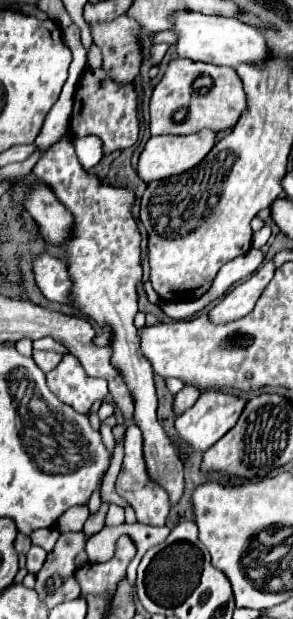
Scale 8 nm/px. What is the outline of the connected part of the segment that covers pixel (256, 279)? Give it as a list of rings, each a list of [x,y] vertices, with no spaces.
[[[267,262],[261,266],[255,274],[251,274],[245,282],[237,284],[229,294],[221,298],[217,306],[209,310],[209,320],[213,324],[229,324],[235,322],[235,318],[243,318],[261,296],[263,288],[269,284],[269,280],[275,274],[273,262]]]

